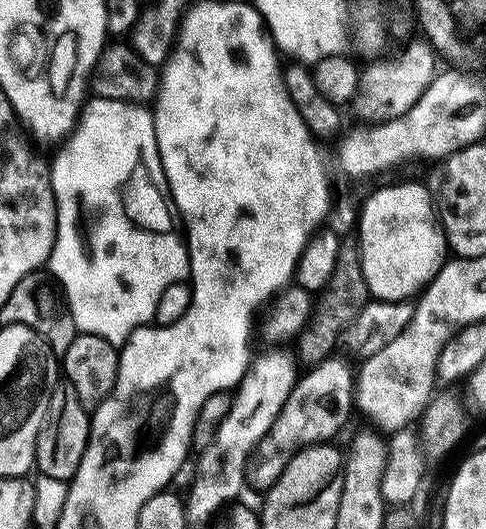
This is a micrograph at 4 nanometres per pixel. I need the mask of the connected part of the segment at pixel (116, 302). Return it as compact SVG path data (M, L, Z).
M93 96L83 106L76 128L72 130L67 140L59 146L59 148L61 147L60 154L54 159L51 158L50 161L52 190L56 196L56 242L52 248L52 256L48 259L47 268L62 290L62 296L68 310L72 312L77 330L81 333L98 335L102 339L106 339L106 343L117 347L123 346L124 342L133 333L143 330L155 318L158 299L162 299L162 291L166 291L166 287L170 287L179 281L187 282L190 277L188 247L185 238L182 236L178 217L170 200L168 181L164 178L164 169L160 166L152 113L144 109L147 108L140 103L115 101L114 99Z

